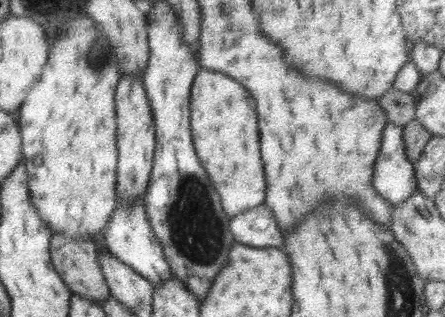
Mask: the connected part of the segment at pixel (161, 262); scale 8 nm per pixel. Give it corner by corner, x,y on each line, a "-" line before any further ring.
117,198
115,207
116,209
112,211
110,220
104,230
108,251
113,257
130,265
137,273
148,278
154,284
154,289
158,288
158,284
172,278
172,274
162,251
162,244
158,243
158,239
150,226
143,198
138,198
135,203
131,203
130,207
121,207
121,203
118,203

